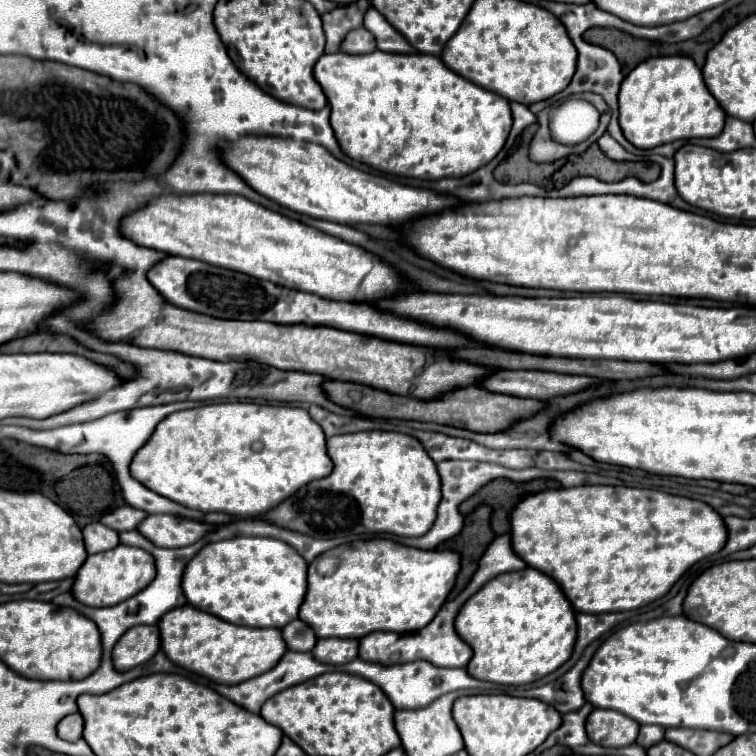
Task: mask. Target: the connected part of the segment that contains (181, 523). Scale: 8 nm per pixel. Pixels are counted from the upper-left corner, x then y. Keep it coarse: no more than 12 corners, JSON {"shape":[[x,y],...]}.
{"shape":[[149,515],[137,529],[159,547],[187,547],[217,527]]}

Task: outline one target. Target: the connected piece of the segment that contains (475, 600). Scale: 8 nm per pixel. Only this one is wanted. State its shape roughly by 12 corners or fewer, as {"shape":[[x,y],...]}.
{"shape":[[527,567],[485,583],[455,629],[471,677],[527,685],[575,647],[575,609]]}

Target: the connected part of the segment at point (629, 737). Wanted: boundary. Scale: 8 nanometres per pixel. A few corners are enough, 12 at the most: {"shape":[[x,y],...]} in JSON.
{"shape":[[593,709],[587,735],[603,747],[627,747],[639,723],[611,709]]}

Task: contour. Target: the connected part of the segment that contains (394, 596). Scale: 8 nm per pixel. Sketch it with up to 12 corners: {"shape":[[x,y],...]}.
{"shape":[[381,537],[309,565],[321,637],[419,631],[461,555]]}

